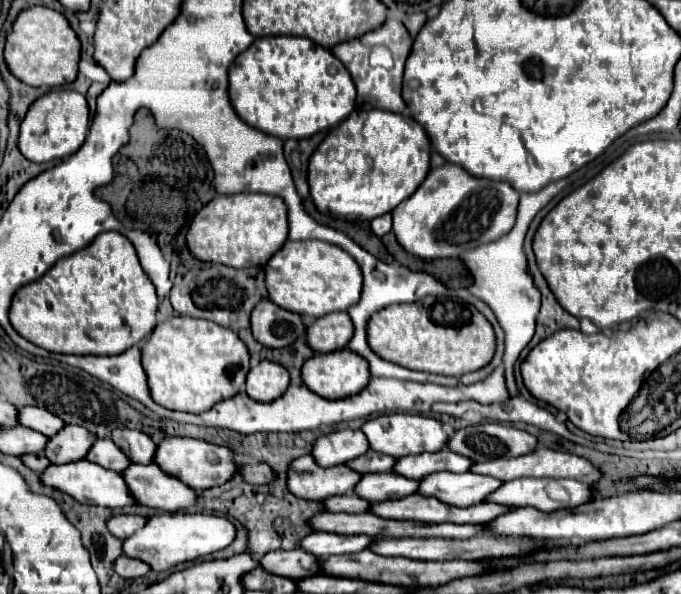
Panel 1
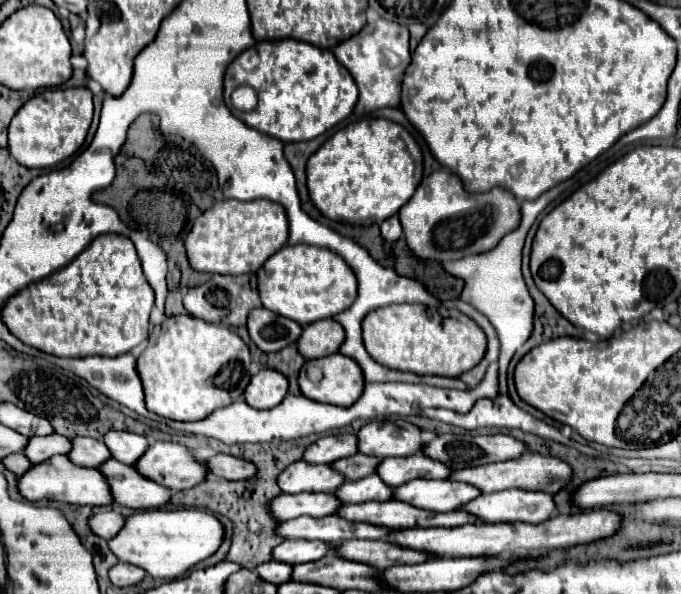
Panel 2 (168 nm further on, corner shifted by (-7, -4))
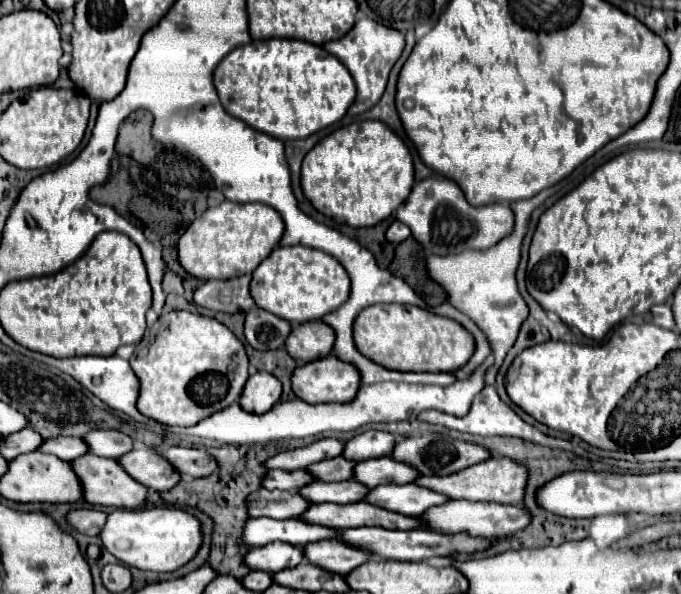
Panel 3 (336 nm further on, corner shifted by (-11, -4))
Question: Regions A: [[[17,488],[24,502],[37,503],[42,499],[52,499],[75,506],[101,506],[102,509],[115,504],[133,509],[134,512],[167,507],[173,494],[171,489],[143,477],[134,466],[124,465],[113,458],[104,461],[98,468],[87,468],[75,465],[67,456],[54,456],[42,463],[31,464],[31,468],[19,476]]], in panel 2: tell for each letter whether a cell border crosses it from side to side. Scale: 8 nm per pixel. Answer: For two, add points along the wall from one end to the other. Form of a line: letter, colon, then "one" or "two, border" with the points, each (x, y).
A: two, border (98, 468), (109, 486), (110, 497), (114, 503)

